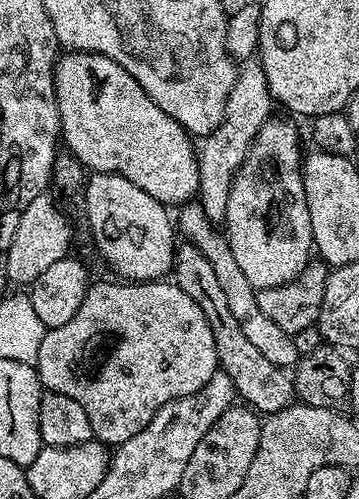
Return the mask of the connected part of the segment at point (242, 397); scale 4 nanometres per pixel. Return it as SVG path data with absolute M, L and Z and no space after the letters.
M183 242L176 247L173 283L185 290L185 294L189 294L189 298L193 298L197 306L201 306L201 311L209 322L209 330L213 330L219 368L231 379L238 399L244 405L250 406L256 413L270 414L280 412L296 399L294 379L284 369L269 362L265 354L260 354L253 347L253 342L249 342L248 336L241 331L237 317L229 310L229 301L221 291L213 266L207 261L205 254L197 250L197 246Z

